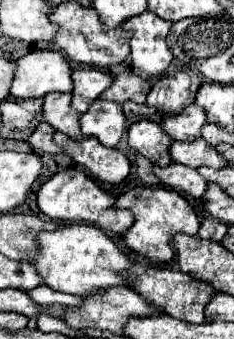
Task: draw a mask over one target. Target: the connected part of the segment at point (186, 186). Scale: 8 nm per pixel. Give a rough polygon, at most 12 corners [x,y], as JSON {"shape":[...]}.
{"shape":[[171,163],[153,167],[169,189],[203,197],[207,181],[197,169]]}

